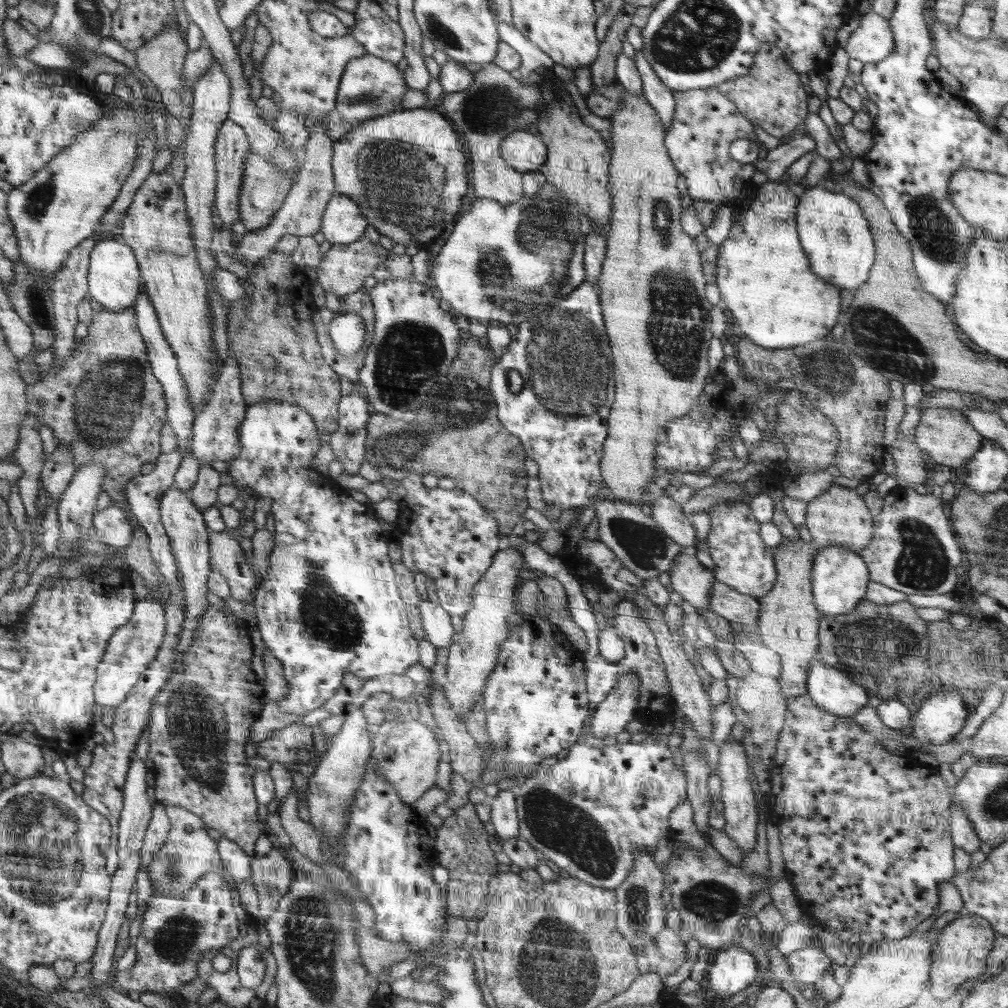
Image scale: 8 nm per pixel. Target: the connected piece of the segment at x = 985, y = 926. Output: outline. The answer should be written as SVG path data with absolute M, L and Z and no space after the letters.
M971 914L951 920L938 935L931 952L930 990L936 998L948 998L968 978L976 978L987 969L987 958L995 941L990 923L981 916Z

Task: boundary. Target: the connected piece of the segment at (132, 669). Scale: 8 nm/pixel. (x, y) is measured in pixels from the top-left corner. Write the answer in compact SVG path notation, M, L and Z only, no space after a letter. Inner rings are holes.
M150 598L139 601L137 610L133 612L130 622L120 628L109 641L108 650L106 650L102 663L96 670L95 690L98 705L114 707L115 710L125 703L126 696L137 686L137 682L149 664L157 658L167 631L168 622L165 620L163 604Z

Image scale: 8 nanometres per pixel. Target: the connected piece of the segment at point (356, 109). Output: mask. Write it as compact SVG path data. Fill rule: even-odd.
M366 53L348 61L338 88L334 111L342 122L364 121L400 111L409 90L404 71L391 61Z

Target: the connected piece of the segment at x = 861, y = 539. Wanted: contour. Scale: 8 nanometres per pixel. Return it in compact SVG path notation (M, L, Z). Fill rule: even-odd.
M832 483L812 500L807 501L805 524L818 547L846 547L860 552L874 536L873 519L862 496L855 489Z

